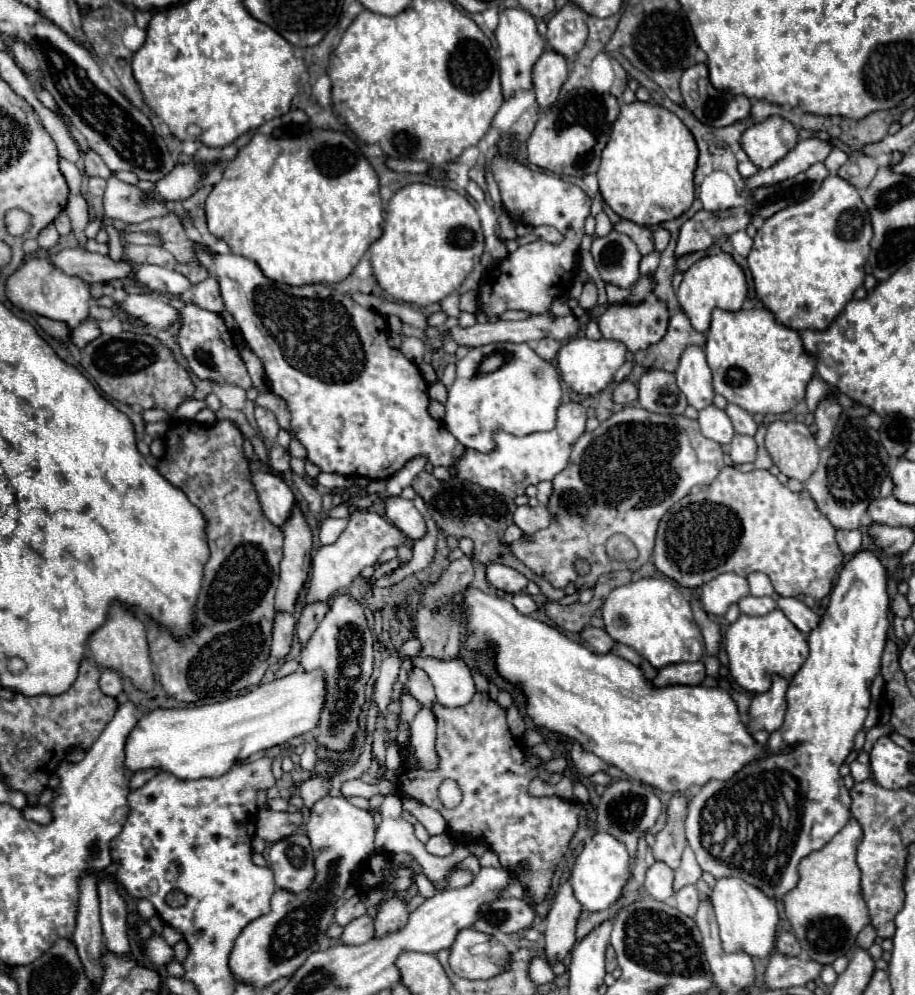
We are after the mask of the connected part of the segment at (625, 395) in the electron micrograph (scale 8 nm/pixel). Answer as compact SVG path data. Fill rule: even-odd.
M630 381L618 383L616 389L614 389L614 393L612 393L612 401L620 403L620 405L632 405L636 399L638 399L638 389Z

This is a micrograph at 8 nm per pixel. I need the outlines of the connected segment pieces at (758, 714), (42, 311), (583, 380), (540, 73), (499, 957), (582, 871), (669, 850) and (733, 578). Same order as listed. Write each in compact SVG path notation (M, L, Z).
M772 675L770 691L752 697L746 725L750 735L754 735L760 729L766 729L768 733L780 729L786 715L786 691L788 691L788 681L778 675Z
M34 257L34 259L24 261L24 265L6 279L6 297L10 299L14 307L30 315L48 317L48 311L50 311L48 319L64 321L70 329L78 327L84 319L88 319L88 307L92 299L88 283L54 269L50 259L46 257Z
M574 337L568 343L564 343L558 351L558 369L564 379L564 383L582 395L594 395L608 387L614 373L624 365L626 361L626 345L618 341L592 341L588 337Z
M544 51L532 71L532 85L542 113L546 113L558 99L560 87L564 85L566 77L568 77L566 59L554 51Z
M464 929L458 933L452 949L450 949L450 967L456 975L464 979L492 979L508 969L510 953L508 949L492 935L482 935L474 929Z
M596 833L590 843L584 845L582 853L576 857L570 873L570 885L574 889L574 897L586 911L604 911L608 909L622 893L630 873L628 873L628 851L616 841L610 833Z
M676 795L668 801L666 825L662 831L656 833L656 843L652 845L654 859L666 863L670 869L678 869L682 851L686 847L686 837L684 837L686 807L688 799L682 795Z
M722 573L702 587L702 609L708 615L724 615L732 603L748 595L746 577L736 573Z

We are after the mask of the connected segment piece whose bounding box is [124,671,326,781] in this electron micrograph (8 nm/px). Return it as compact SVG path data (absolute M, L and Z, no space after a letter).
M296 671L292 675L278 677L270 683L258 685L246 695L232 697L222 703L184 707L184 709L154 709L146 713L130 731L124 749L126 751L124 765L130 773L138 773L144 769L160 769L182 781L222 777L234 763L316 729L318 715L322 713L322 703L326 703L326 679L322 671Z

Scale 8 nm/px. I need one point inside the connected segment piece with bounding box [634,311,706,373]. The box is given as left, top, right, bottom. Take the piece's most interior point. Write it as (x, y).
(664, 355)

